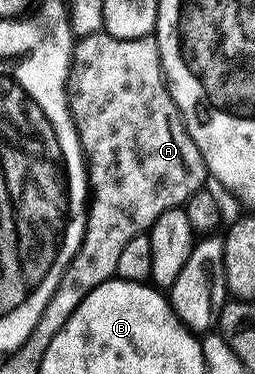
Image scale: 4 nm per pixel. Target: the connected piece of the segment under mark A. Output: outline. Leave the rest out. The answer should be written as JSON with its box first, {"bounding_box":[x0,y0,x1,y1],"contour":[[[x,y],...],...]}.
{"bounding_box":[29,31,207,340],"contour":[[[102,31],[80,38],[80,40],[76,42],[73,52],[69,107],[73,114],[73,121],[77,125],[77,134],[81,140],[81,150],[85,152],[85,164],[89,174],[91,200],[89,202],[89,218],[85,224],[85,238],[83,239],[83,243],[79,247],[79,251],[71,259],[71,263],[67,267],[63,279],[60,280],[55,295],[48,301],[47,307],[41,313],[41,317],[37,320],[36,326],[32,329],[32,333],[29,336],[37,337],[37,333],[45,333],[45,337],[49,337],[49,340],[54,339],[55,335],[66,325],[67,319],[70,318],[70,315],[74,313],[79,303],[86,298],[91,290],[97,286],[101,286],[105,281],[111,281],[117,277],[119,255],[123,251],[125,244],[131,239],[135,239],[135,235],[148,233],[149,230],[153,228],[153,224],[159,219],[159,215],[163,215],[163,211],[184,206],[189,197],[199,192],[206,184],[205,181],[207,181],[207,170],[203,155],[199,151],[199,147],[195,147],[195,139],[191,139],[191,135],[185,126],[185,120],[181,118],[179,107],[175,103],[173,96],[169,94],[169,87],[165,80],[165,72],[161,66],[161,56],[159,55],[156,36],[150,35],[140,37],[139,39],[115,39],[109,33]]]}

